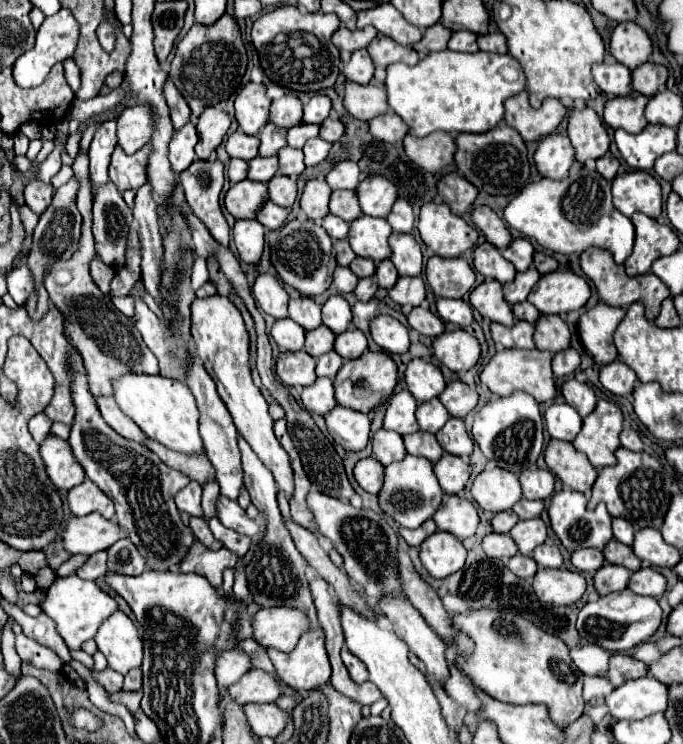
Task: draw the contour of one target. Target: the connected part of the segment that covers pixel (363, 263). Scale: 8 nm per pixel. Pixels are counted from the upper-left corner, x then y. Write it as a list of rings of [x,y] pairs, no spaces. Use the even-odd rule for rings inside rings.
[[[359,256],[349,264],[349,268],[353,270],[353,274],[357,278],[367,278],[367,276],[373,276],[375,274],[375,262],[373,260],[359,258]]]

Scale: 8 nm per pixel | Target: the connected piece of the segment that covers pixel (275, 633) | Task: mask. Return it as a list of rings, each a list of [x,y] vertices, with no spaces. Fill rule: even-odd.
[[[267,608],[259,610],[253,620],[253,640],[263,648],[277,648],[281,652],[291,652],[307,628],[303,612],[295,608]]]

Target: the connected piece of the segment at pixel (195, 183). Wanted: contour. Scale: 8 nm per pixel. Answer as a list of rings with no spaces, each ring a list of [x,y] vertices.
[[[195,160],[185,172],[179,174],[179,182],[185,188],[185,200],[195,216],[207,226],[211,236],[221,244],[229,244],[229,226],[219,206],[219,194],[223,188],[223,164]]]

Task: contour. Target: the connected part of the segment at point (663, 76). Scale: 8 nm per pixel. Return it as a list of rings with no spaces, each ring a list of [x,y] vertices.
[[[645,62],[641,66],[637,66],[633,72],[633,88],[641,94],[645,94],[647,98],[653,96],[661,84],[667,82],[667,68],[665,66],[659,66],[659,64],[653,64],[653,62]]]

